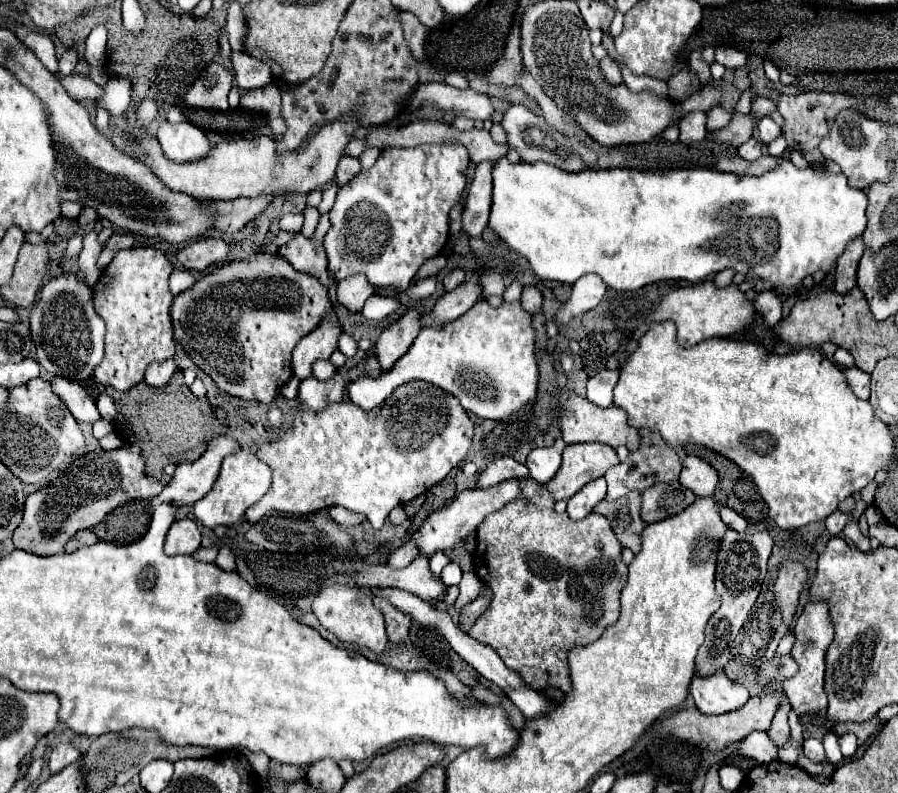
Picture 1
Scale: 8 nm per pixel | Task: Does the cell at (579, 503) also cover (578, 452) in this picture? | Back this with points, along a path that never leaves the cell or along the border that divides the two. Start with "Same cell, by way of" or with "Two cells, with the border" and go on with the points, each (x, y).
Two cells, with the border (566, 502), (577, 491), (580, 491), (587, 485), (589, 481), (603, 477)

